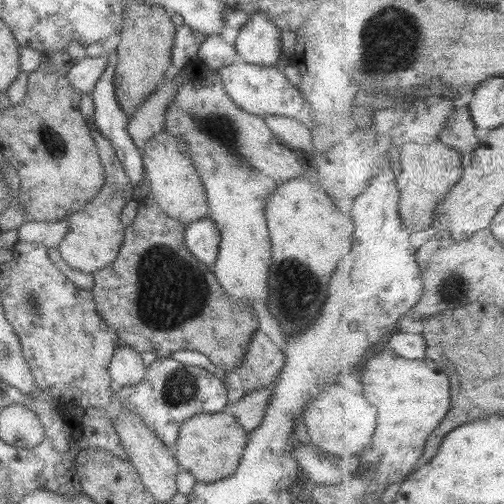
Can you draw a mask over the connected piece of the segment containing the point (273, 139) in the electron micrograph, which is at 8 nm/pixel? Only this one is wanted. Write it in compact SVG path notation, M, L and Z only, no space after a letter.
M197 58L192 59L187 65L182 66L179 69L179 72L174 76L169 76L167 80L177 80L177 93L175 93L175 98L171 99L171 103L165 107L164 130L187 142L187 152L189 152L191 164L193 164L195 172L199 174L199 180L201 180L201 184L203 184L203 188L205 188L206 199L208 202L208 217L215 221L215 225L217 225L217 230L220 234L218 253L214 264L211 266L211 271L215 274L215 279L219 282L221 289L223 289L232 300L242 302L242 304L252 305L253 303L262 303L263 305L266 305L267 274L271 262L271 246L263 210L265 208L265 202L267 202L267 194L273 192L273 190L277 188L277 184L283 184L285 178L295 178L295 176L303 174L303 172L299 170L297 150L277 138L277 136L269 130L269 127L267 127L262 117L257 116L256 114L249 114L239 108L239 106L229 98L229 95L225 93L225 89L221 86L217 72L207 67L201 60Z

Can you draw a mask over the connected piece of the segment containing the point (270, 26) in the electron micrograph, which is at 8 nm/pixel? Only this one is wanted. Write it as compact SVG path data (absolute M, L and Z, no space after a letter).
M263 12L245 17L233 48L237 59L255 66L275 66L282 56L281 30Z

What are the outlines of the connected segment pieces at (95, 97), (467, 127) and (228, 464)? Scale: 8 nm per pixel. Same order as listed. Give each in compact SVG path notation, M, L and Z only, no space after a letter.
M113 49L109 53L108 65L105 70L103 70L103 74L97 78L97 82L91 92L92 102L93 102L93 110L94 110L94 122L93 126L111 143L113 150L115 150L115 156L121 164L121 168L125 170L125 174L127 174L127 178L131 180L132 188L135 186L139 186L143 180L143 161L142 156L139 154L139 150L137 150L137 146L131 140L129 133L127 132L127 123L128 118L123 111L121 111L121 107L119 107L119 103L117 103L116 96L114 94L114 84L113 84L113 73L115 73L115 65L117 50Z
M469 98L460 100L457 109L449 115L445 129L439 134L439 141L460 152L466 166L470 166L481 141L475 136L475 121L471 116Z
M223 411L199 413L181 423L174 457L181 470L189 472L196 481L210 483L221 480L235 472L245 448L247 436L248 433L234 416L229 416Z

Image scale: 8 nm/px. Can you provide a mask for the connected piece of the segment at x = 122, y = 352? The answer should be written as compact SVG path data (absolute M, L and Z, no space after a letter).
M124 346L116 347L110 358L108 372L111 382L116 388L120 388L140 383L145 376L145 369L141 354L129 346Z

